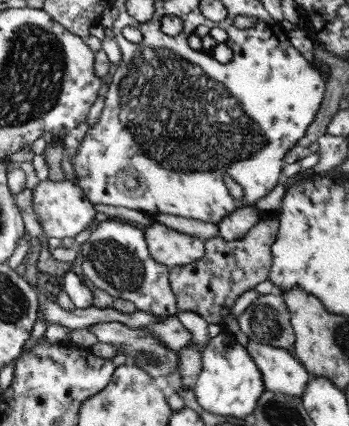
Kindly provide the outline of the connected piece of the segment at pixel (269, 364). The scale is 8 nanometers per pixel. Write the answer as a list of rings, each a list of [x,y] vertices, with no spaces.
[[[250,338],[247,340],[247,344],[245,350],[259,369],[265,389],[277,392],[277,394],[301,396],[305,382],[311,375],[291,351],[257,344]]]

